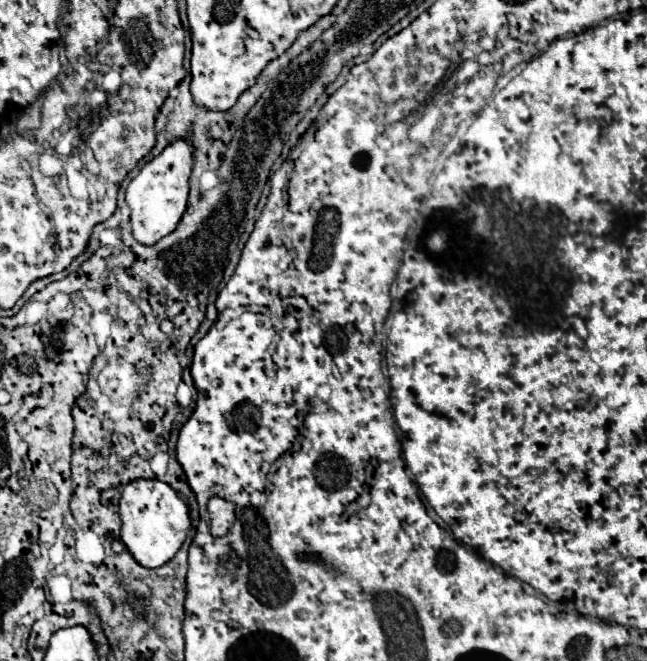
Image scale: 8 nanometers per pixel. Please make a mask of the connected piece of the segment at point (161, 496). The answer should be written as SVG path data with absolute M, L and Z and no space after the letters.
M140 478L130 482L122 490L120 498L120 518L122 522L120 539L130 554L146 568L164 566L180 550L186 540L190 520L190 508L180 498L180 494L166 482L158 478Z

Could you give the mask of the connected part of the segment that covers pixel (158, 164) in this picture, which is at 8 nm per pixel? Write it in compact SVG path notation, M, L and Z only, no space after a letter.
M176 140L140 170L126 188L126 204L130 208L130 224L134 238L152 246L168 236L180 222L188 200L188 176L194 164L194 148L186 140Z

